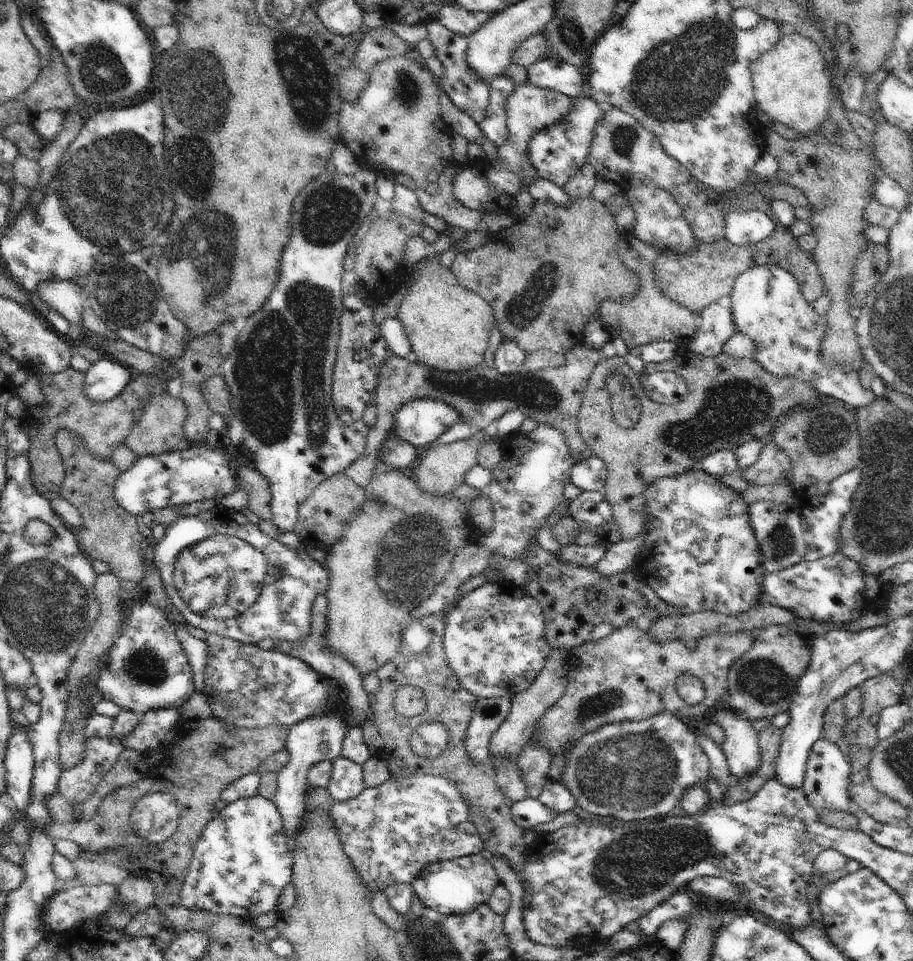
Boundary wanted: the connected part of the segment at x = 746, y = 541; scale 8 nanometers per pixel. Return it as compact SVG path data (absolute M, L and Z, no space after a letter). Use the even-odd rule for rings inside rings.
M703 470L684 471L677 474L676 477L660 477L652 482L651 485L648 485L647 489L644 489L643 497L645 498L645 506L647 507L645 529L647 524L649 532L646 534L646 542L644 542L645 552L642 556L636 555L634 560L634 570L640 576L640 579L654 590L660 600L677 609L682 615L691 615L701 613L702 611L714 611L728 616L736 616L760 604L763 578L766 574L761 565L760 544L758 544L755 530L752 528L750 522L750 505L744 501L744 498L740 494L734 488L723 484L718 477L709 475Z

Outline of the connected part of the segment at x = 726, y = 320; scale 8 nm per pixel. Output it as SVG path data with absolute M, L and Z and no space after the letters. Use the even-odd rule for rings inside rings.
M714 303L700 314L699 325L691 337L691 352L707 357L721 353L723 344L737 331L731 308Z

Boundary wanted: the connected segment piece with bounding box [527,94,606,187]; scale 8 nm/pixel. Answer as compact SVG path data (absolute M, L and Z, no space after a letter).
M586 94L571 100L571 110L572 112L564 120L535 132L527 144L527 155L532 166L536 168L537 176L549 180L559 187L566 187L567 182L587 164L595 128L605 115L606 106Z

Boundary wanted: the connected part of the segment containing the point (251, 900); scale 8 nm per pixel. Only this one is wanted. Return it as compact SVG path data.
M254 795L228 803L202 831L195 846L187 877L181 888L181 904L194 911L208 911L215 915L232 915L254 919L260 914L276 912L279 896L291 881L294 864L293 851L288 846L283 818L274 801Z

